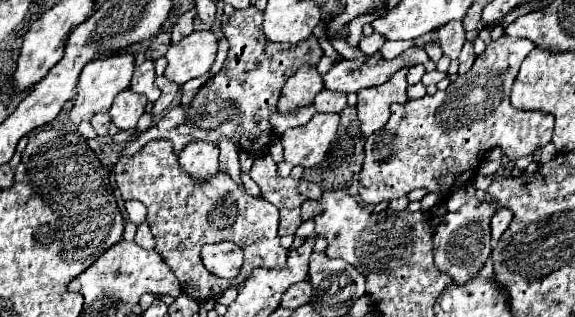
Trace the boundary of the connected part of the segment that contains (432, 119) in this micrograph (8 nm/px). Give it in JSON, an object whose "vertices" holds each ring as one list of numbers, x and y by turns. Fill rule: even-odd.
{"vertices":[[501,37,497,41,491,41,485,53,481,53,475,59,473,67,465,75,459,75,445,91,437,91,431,97,425,95,415,101,407,101,403,105,397,105,397,103,391,105,391,117,385,123,385,127,369,135,365,141,365,163,359,175,359,183,361,183,359,197,369,205,377,205,377,203,405,197,413,189,425,189,427,193,435,193,439,195,441,201,429,209,429,217,427,217,431,229,435,229,443,221,443,215,447,213,445,199,459,185,473,179,473,175,477,173,477,167,481,165,489,149,501,147,503,155,509,155,509,159,515,161,525,155,533,155,541,145,547,145,551,141,555,117,541,111,537,113,519,111,509,103,509,91,511,91,513,79,519,71,521,61,531,49,535,49,535,45,527,39]]}

